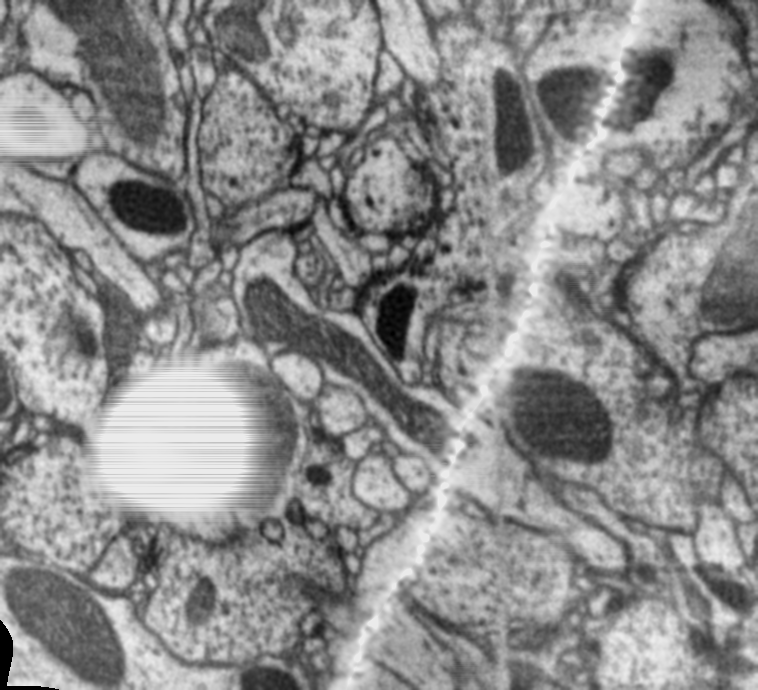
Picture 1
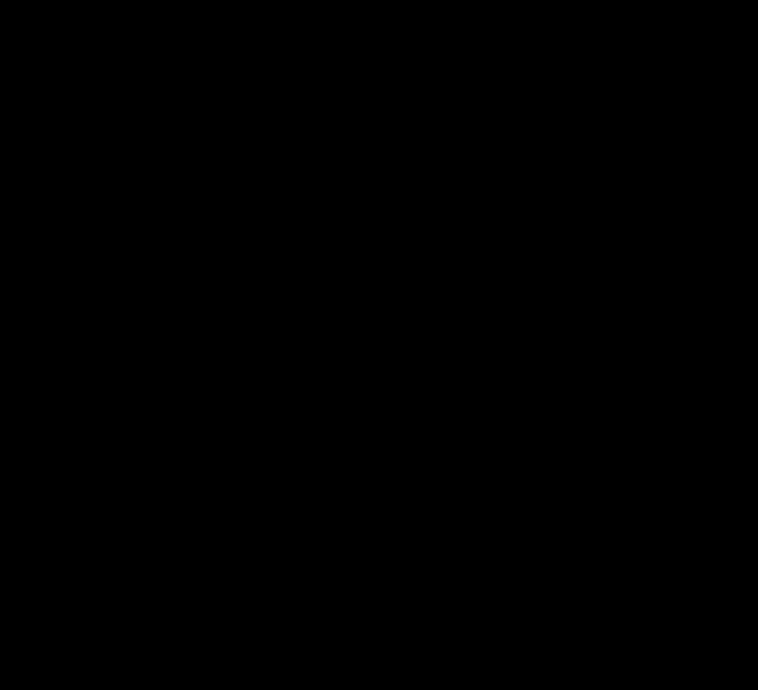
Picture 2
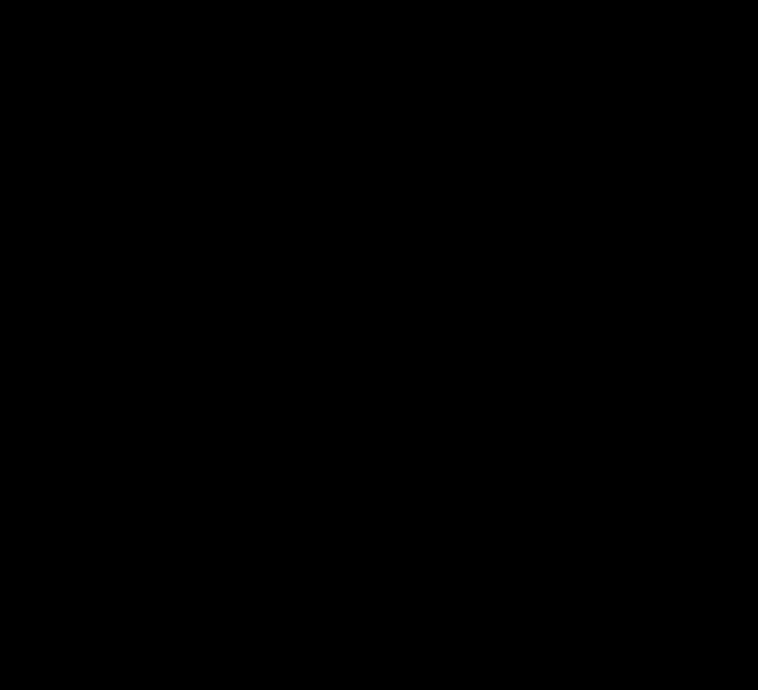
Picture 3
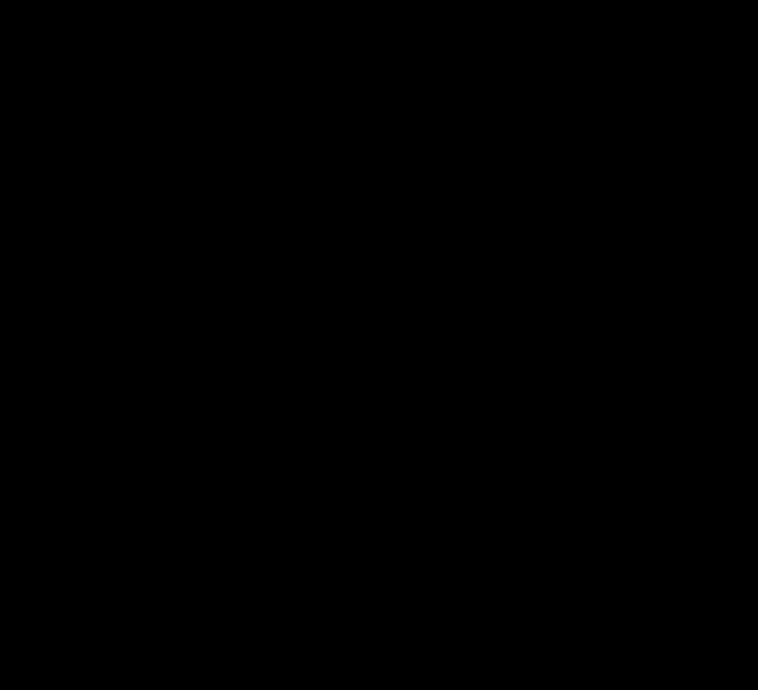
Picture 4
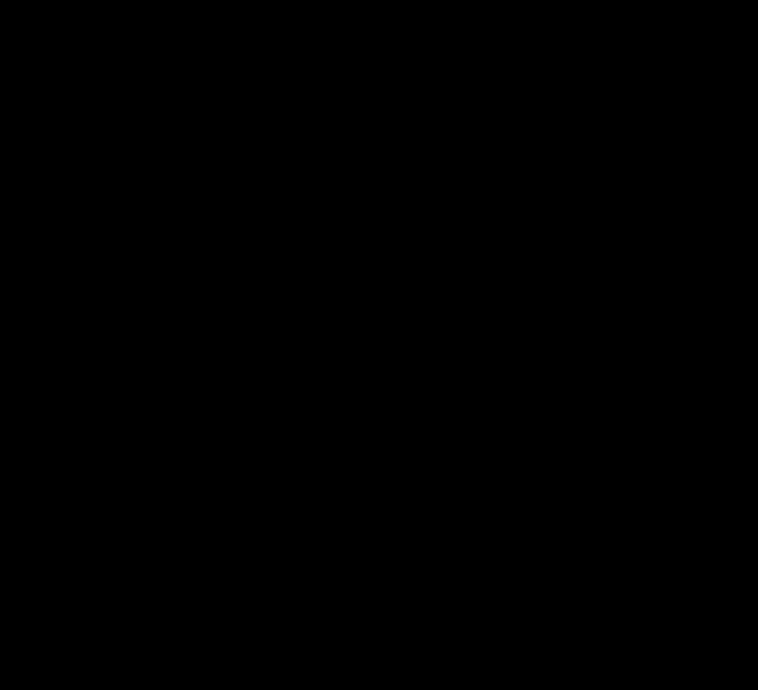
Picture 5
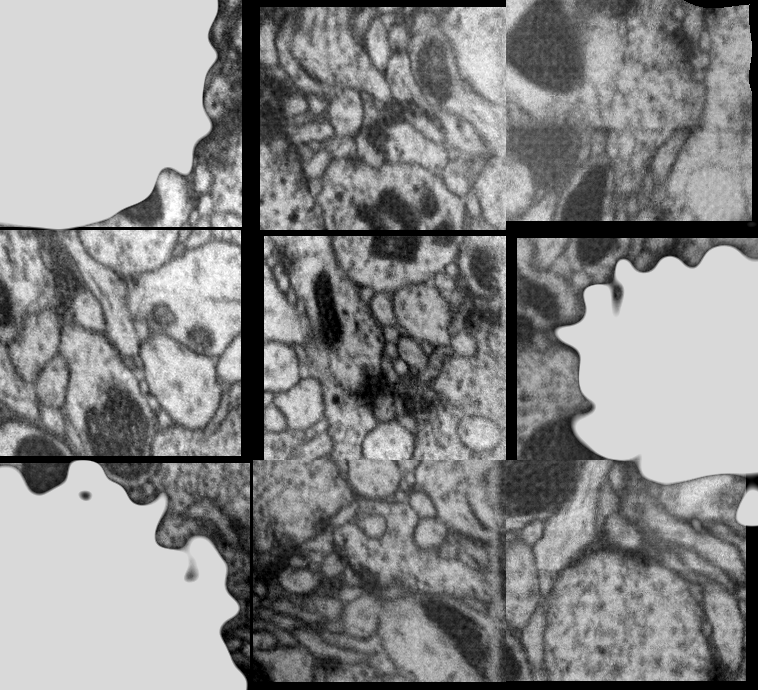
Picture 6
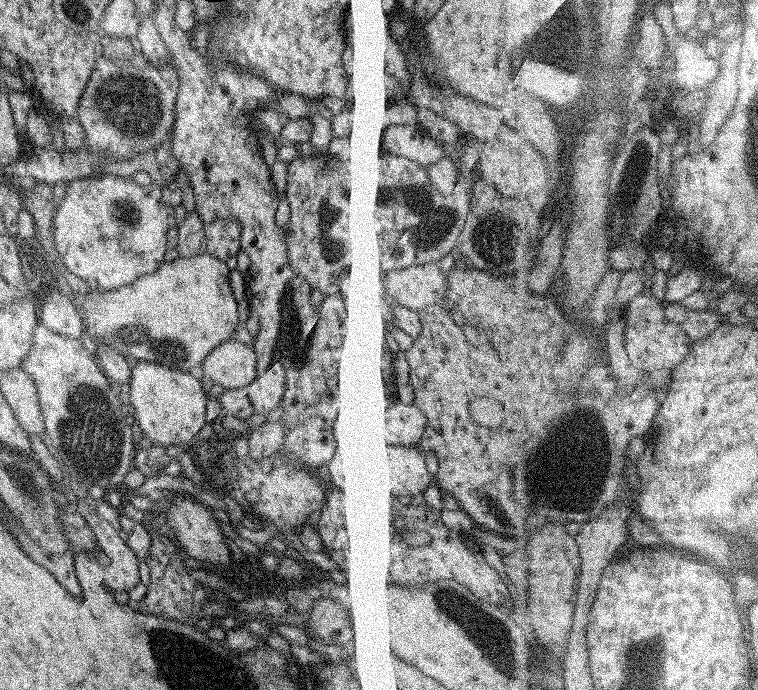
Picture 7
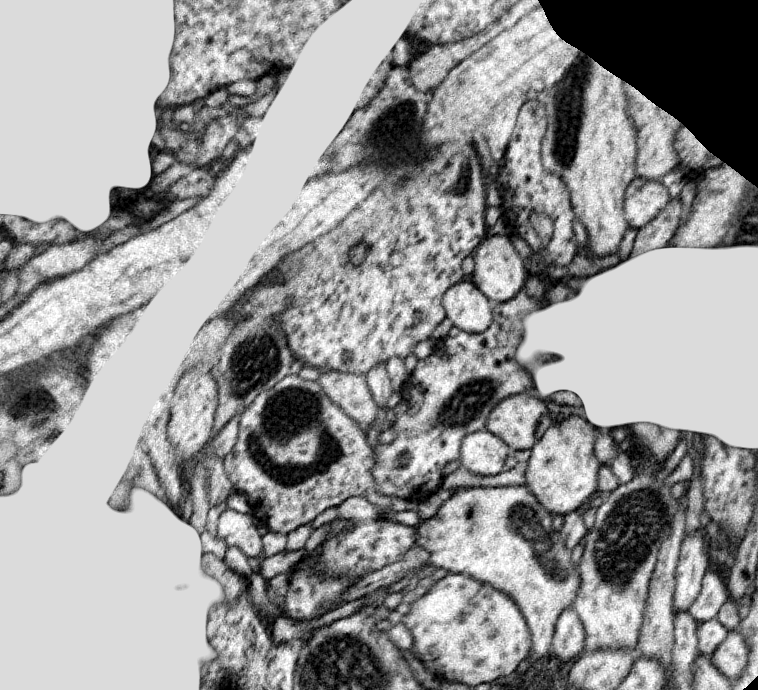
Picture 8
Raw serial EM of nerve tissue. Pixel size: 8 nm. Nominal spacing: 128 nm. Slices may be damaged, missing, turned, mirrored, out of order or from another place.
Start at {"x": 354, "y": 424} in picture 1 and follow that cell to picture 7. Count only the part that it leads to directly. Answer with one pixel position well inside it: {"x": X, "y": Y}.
{"x": 266, "y": 385}

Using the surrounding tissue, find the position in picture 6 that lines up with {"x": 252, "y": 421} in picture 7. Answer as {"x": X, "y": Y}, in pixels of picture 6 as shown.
{"x": 277, "y": 437}

